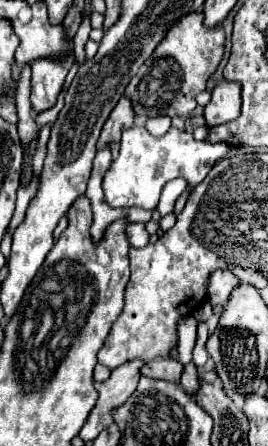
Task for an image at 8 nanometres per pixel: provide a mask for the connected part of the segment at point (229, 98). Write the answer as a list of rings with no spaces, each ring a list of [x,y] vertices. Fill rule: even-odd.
[[[222,79],[214,87],[212,99],[206,105],[206,111],[204,111],[206,125],[208,127],[222,125],[222,123],[234,121],[238,115],[240,115],[240,85],[238,81]]]

